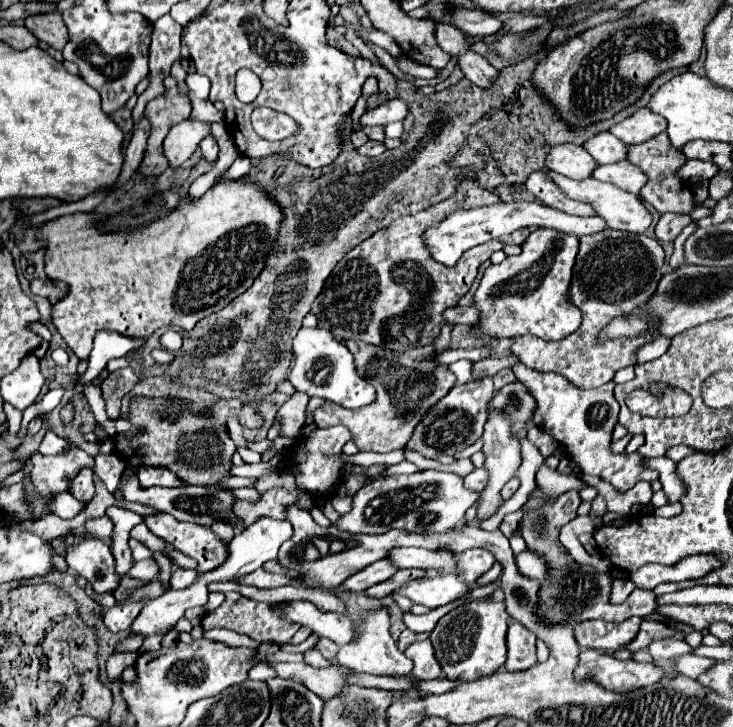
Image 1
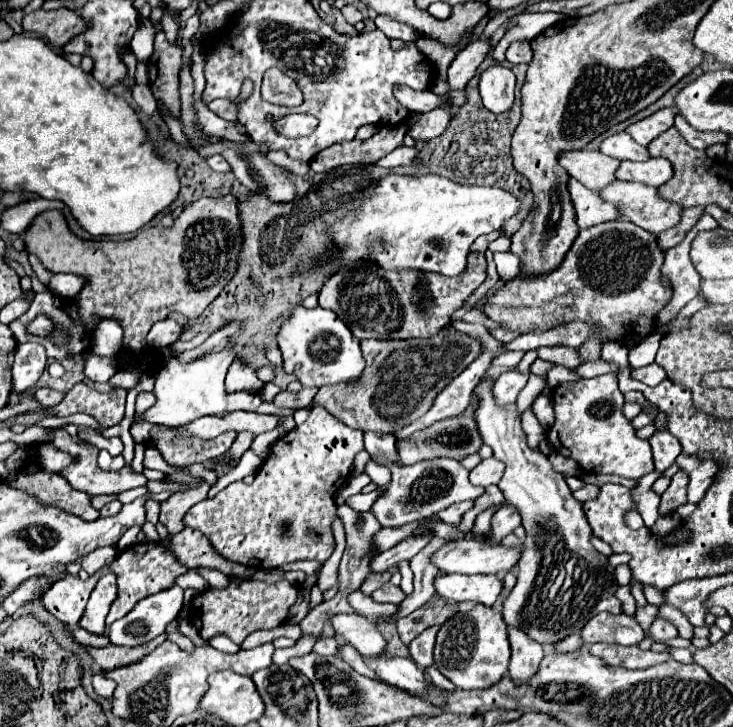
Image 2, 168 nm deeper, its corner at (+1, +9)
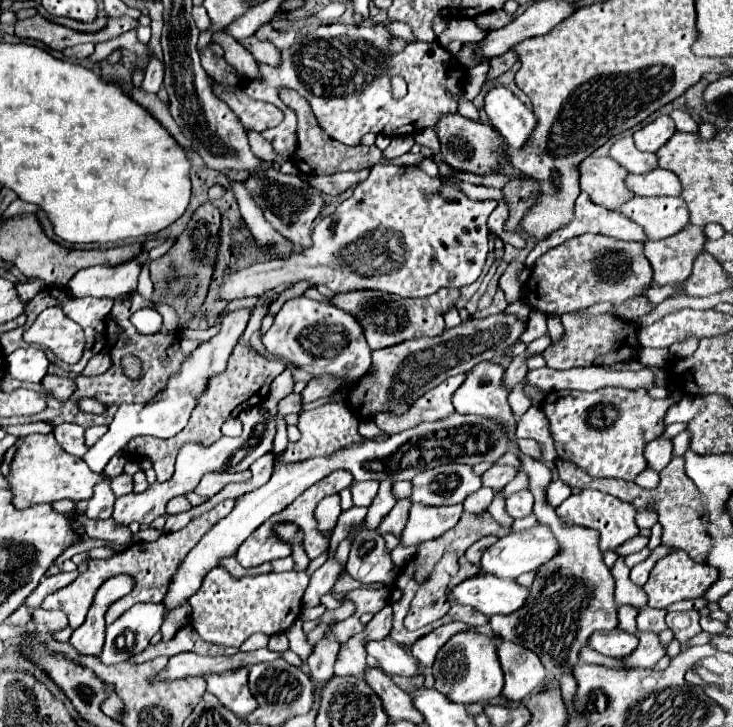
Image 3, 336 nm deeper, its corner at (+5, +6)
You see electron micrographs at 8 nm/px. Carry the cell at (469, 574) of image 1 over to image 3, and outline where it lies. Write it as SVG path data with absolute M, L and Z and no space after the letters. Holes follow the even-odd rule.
M522 490L522 492L514 492L508 500L506 500L506 510L512 518L524 518L532 512L534 506L534 498L530 490Z

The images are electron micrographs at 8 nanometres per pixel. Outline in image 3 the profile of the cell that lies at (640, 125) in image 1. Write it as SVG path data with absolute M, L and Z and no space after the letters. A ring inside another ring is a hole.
M660 116L648 126L634 132L634 142L644 152L658 152L676 132L676 126L670 116Z

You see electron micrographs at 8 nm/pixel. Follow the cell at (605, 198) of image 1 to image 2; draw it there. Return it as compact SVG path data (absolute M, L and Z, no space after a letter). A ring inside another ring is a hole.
M616 179L608 187L600 189L598 195L604 201L612 203L620 211L622 219L632 221L654 235L662 233L668 227L674 227L682 211L680 205L660 199L656 187L648 187L642 183Z

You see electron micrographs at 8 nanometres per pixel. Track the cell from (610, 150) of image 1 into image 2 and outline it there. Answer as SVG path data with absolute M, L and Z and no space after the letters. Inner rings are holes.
M614 133L610 137L606 137L602 143L600 143L600 151L604 155L610 155L618 161L622 159L628 159L628 161L646 161L650 155L646 151L646 147L638 145L628 133Z

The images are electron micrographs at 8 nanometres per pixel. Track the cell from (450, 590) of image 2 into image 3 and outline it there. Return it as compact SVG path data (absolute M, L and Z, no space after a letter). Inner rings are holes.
M478 574L476 578L458 584L452 590L452 596L460 604L468 604L486 616L494 616L520 610L528 598L528 588L520 586L516 580Z

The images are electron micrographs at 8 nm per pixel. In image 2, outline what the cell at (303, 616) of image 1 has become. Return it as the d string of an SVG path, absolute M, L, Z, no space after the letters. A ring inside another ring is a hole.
M336 613L330 615L328 621L332 623L334 631L346 639L360 655L380 655L384 653L386 641L376 629L374 623L370 623L364 615L358 613Z

